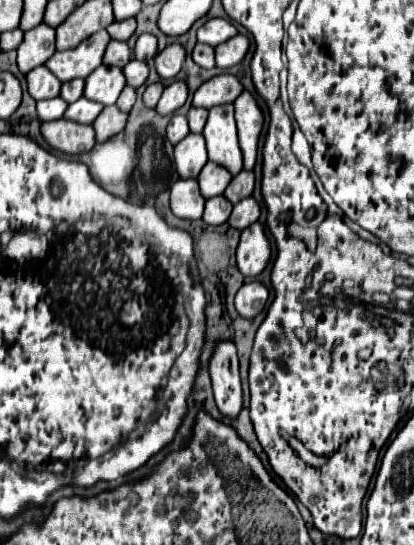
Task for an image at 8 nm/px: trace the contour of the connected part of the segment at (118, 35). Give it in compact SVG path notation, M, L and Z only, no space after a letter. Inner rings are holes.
M136 18L114 20L114 22L106 28L106 32L110 34L110 38L114 38L114 40L124 40L124 42L134 34L134 30L136 30Z

